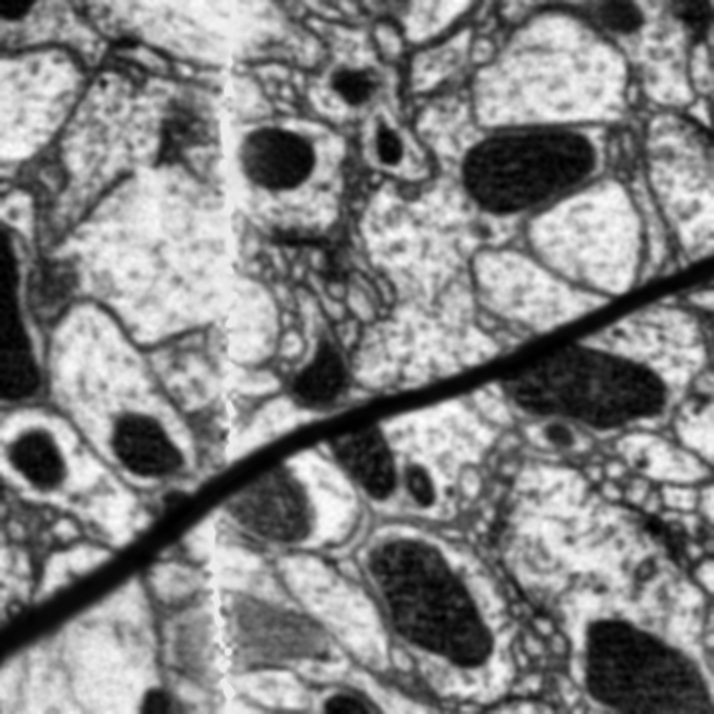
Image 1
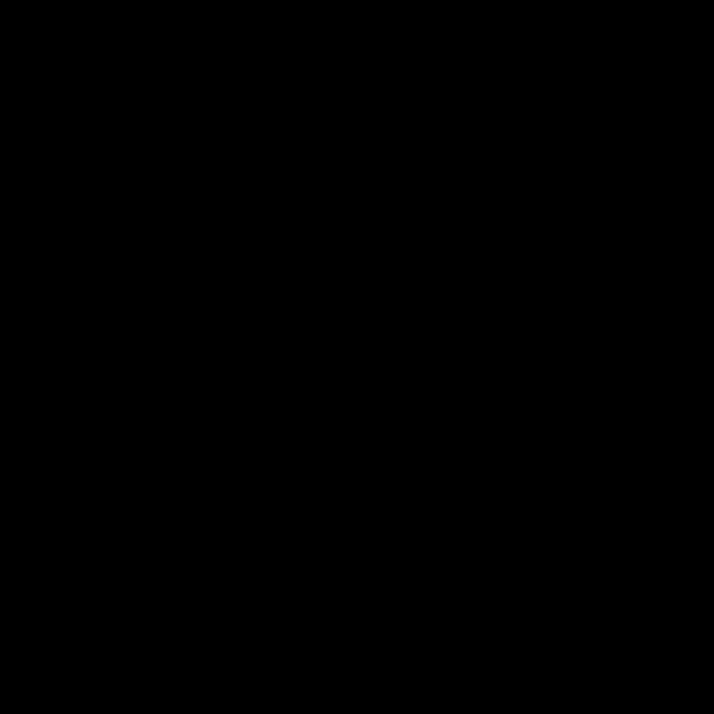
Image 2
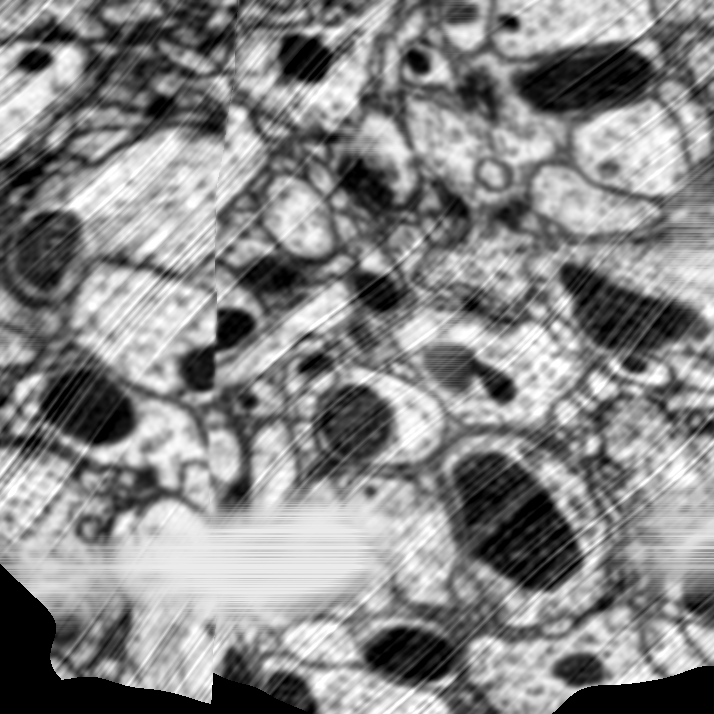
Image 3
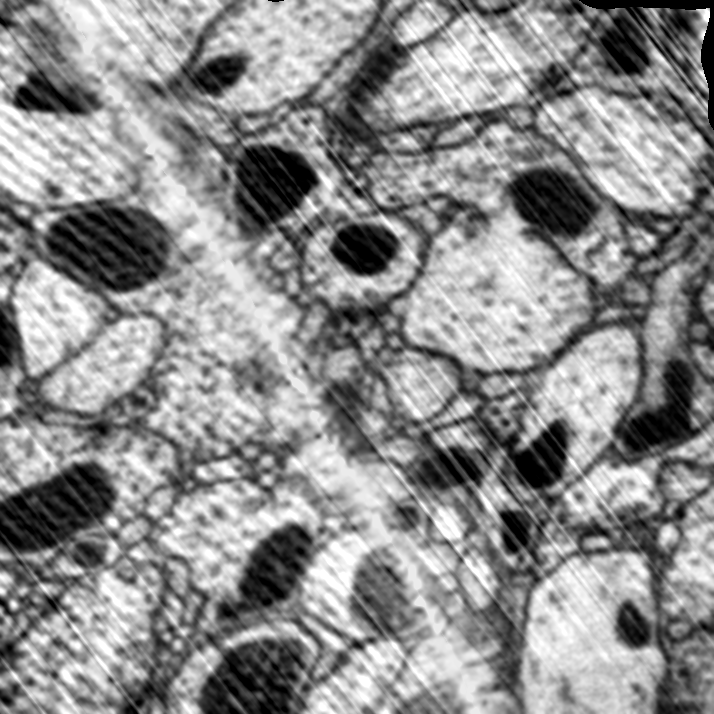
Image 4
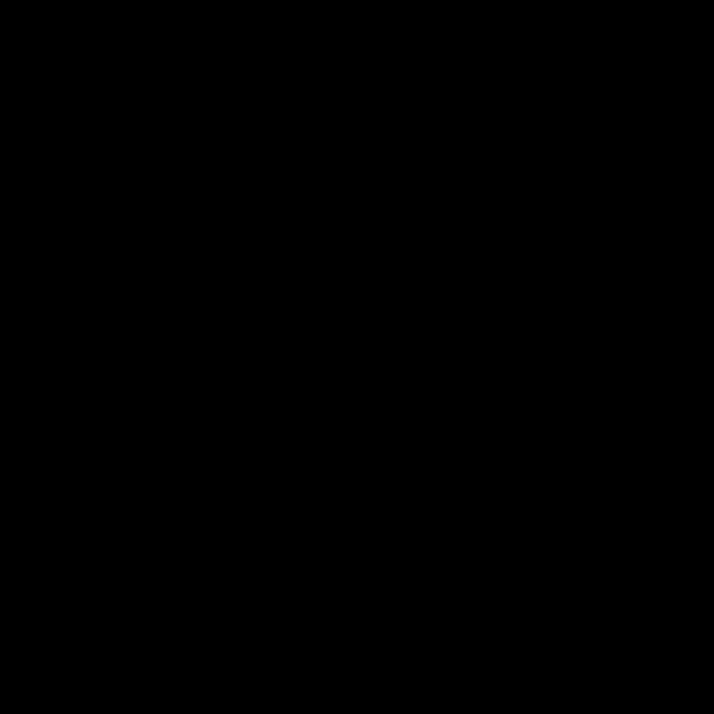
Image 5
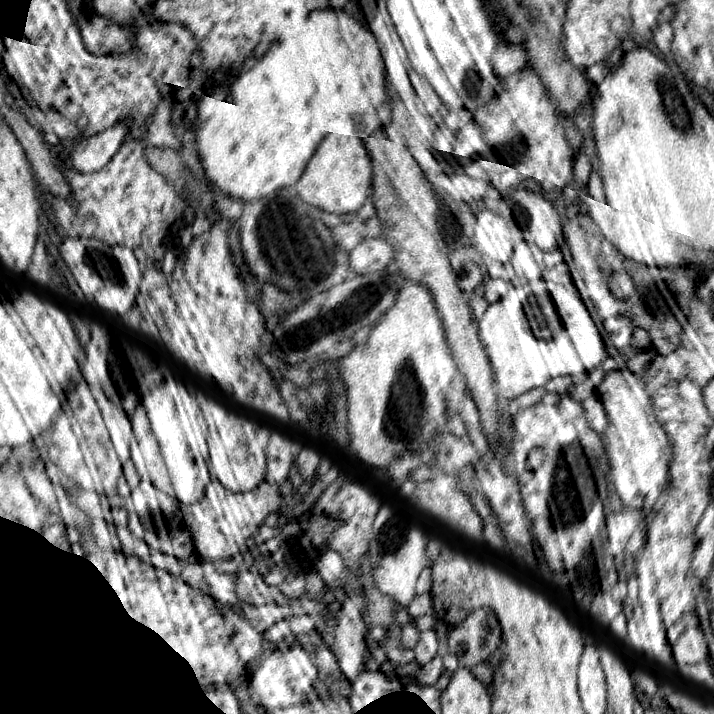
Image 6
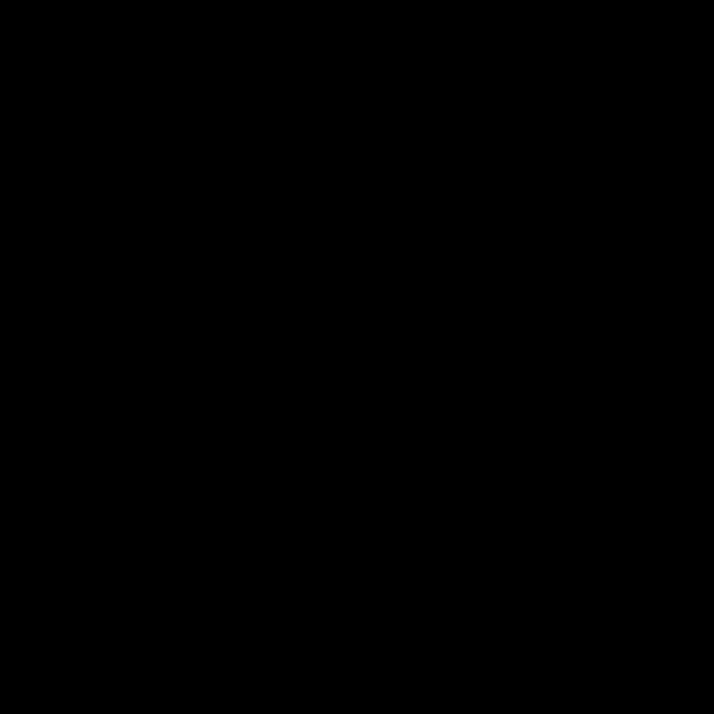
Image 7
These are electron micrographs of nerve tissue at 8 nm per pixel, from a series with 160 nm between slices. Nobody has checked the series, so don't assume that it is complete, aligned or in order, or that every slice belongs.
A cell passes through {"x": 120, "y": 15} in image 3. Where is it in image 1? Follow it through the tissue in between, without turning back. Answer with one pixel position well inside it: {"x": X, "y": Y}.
{"x": 152, "y": 62}

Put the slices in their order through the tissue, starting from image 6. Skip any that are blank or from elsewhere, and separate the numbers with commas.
6, 4, 1, 3

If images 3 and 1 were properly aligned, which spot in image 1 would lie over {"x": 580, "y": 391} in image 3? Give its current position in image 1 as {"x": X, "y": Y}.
{"x": 493, "y": 467}

